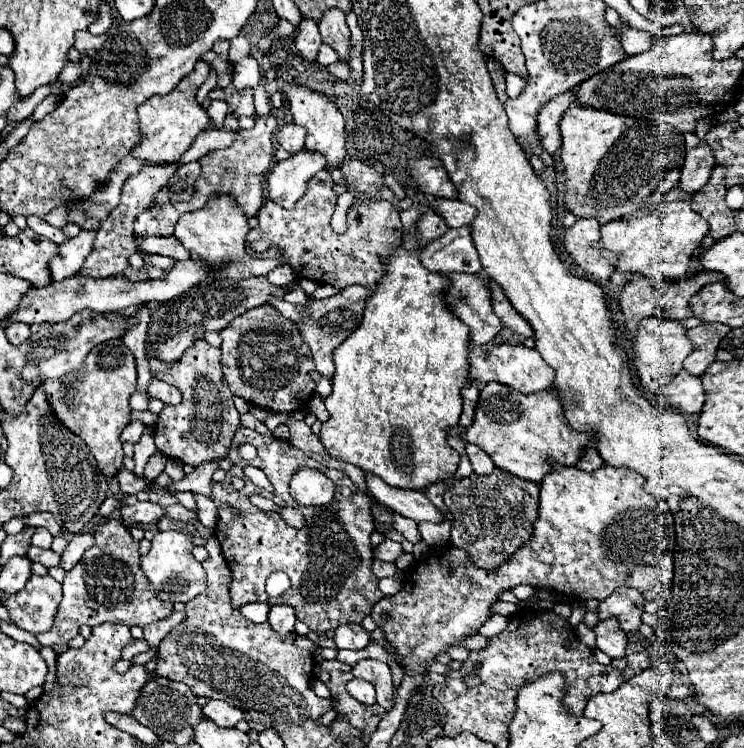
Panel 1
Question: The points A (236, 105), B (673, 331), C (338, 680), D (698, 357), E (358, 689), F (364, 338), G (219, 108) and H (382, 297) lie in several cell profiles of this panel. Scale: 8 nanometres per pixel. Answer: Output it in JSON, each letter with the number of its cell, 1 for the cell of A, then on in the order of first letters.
{"A":1,"B":2,"C":3,"D":4,"E":5,"F":6,"G":7,"H":6}

